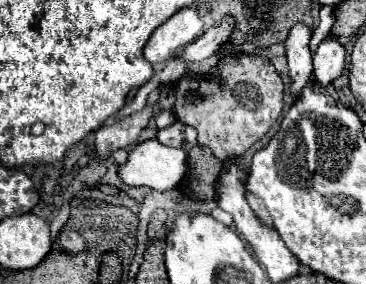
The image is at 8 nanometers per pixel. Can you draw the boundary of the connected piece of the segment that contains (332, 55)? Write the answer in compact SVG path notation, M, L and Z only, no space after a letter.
M328 36L326 40L320 42L312 60L314 60L314 72L316 72L318 84L328 86L344 72L346 50L336 38Z

